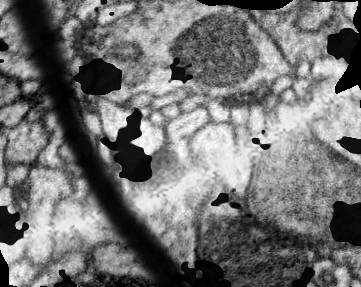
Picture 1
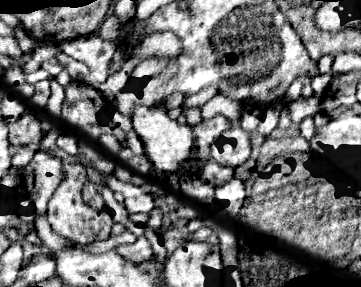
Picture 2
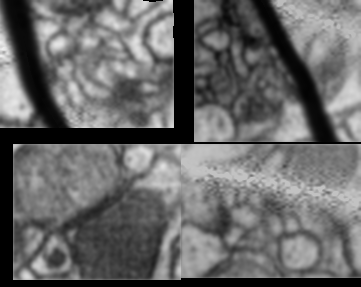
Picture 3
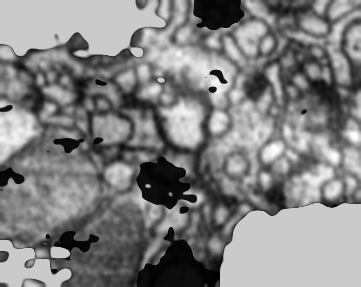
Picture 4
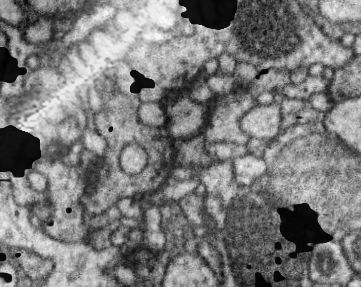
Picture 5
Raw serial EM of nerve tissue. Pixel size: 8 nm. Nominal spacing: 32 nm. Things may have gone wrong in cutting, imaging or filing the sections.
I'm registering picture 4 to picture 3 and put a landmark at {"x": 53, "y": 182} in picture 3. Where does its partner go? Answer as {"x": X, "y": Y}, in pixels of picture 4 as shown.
{"x": 33, "y": 199}

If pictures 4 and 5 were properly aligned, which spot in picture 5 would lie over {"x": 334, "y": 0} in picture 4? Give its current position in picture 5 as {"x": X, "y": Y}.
{"x": 17, "y": 7}

